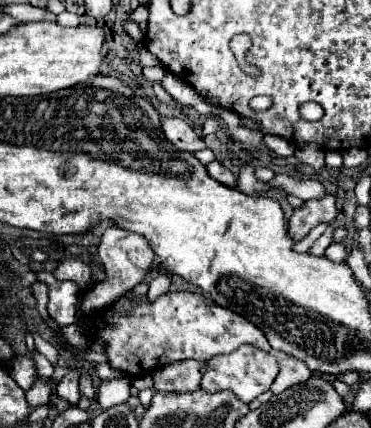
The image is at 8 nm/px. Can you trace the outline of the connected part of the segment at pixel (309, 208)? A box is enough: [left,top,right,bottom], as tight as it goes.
[288,194,336,240]

